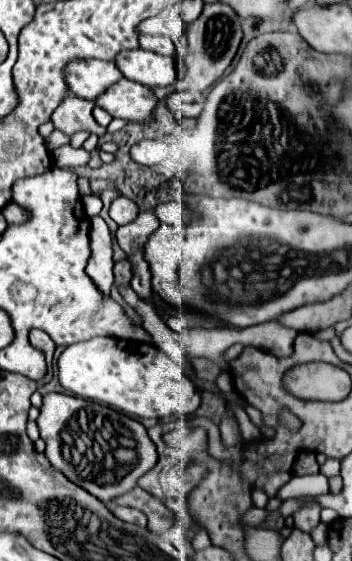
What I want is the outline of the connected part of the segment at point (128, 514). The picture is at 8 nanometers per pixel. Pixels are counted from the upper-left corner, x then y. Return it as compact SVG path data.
M110 506L110 512L112 512L116 518L124 520L124 522L132 522L132 524L138 524L138 526L146 526L146 524L148 524L144 512L134 510L134 508L126 508L126 506Z

